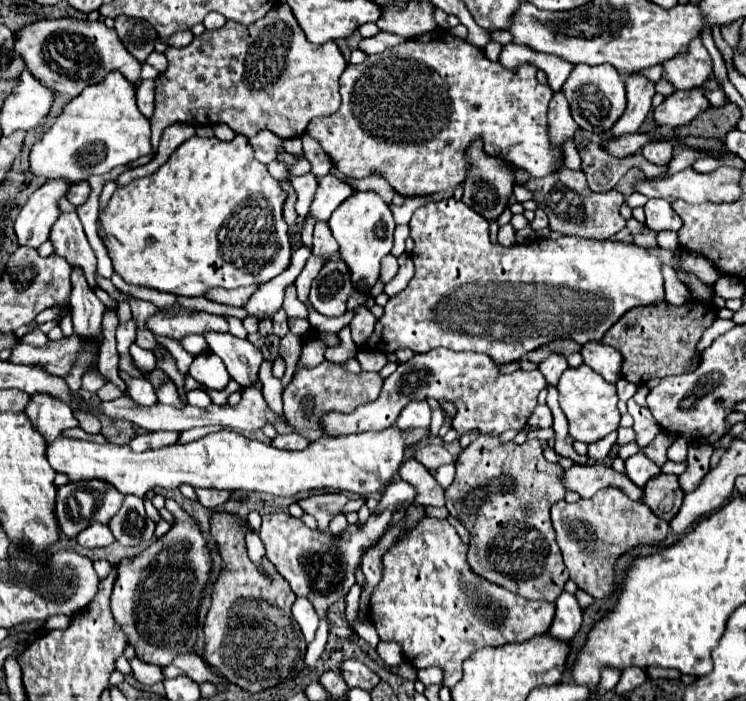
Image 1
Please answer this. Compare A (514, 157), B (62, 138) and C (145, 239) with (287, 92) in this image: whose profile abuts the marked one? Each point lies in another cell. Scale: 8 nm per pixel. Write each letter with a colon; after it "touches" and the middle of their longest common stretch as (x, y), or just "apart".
A: touches (339, 106)
B: touches (150, 144)
C: touches (242, 134)

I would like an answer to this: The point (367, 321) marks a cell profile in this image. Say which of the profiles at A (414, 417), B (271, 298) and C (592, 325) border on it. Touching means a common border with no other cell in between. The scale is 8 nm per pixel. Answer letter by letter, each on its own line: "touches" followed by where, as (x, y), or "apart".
A: apart
B: apart
C: touches (372, 333)

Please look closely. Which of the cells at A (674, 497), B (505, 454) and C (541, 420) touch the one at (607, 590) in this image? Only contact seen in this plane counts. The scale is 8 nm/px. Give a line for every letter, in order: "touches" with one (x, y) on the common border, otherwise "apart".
A: touches (654, 513)
B: touches (556, 539)
C: apart

